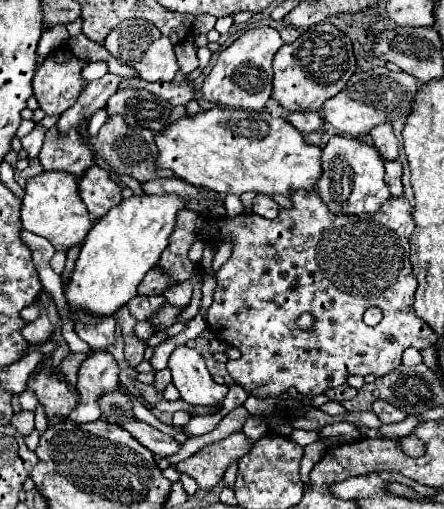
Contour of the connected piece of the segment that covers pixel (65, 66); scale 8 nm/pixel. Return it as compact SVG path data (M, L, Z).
M62 44L60 48L52 50L44 58L44 62L38 64L36 74L32 78L32 90L34 90L34 96L40 104L40 108L46 114L62 114L70 106L74 106L74 102L78 100L82 88L86 88L86 80L80 76L84 66L86 66L86 60L80 60L78 56L74 56L74 52L68 44Z

